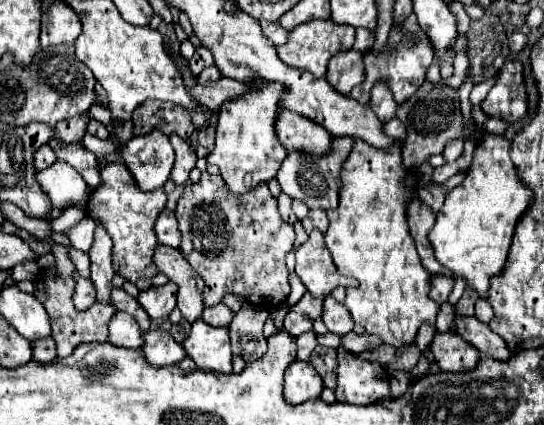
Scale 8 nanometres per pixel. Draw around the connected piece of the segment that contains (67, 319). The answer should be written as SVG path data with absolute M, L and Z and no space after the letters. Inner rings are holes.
M40 276L36 280L36 292L34 292L34 296L44 304L46 312L50 316L52 338L56 340L56 350L58 350L58 356L62 356L62 358L70 356L72 350L82 342L106 342L108 322L114 314L114 306L104 306L104 304L96 304L96 306L88 308L86 312L78 312L72 304L74 284L76 284L76 280L72 276L56 276L56 278Z

